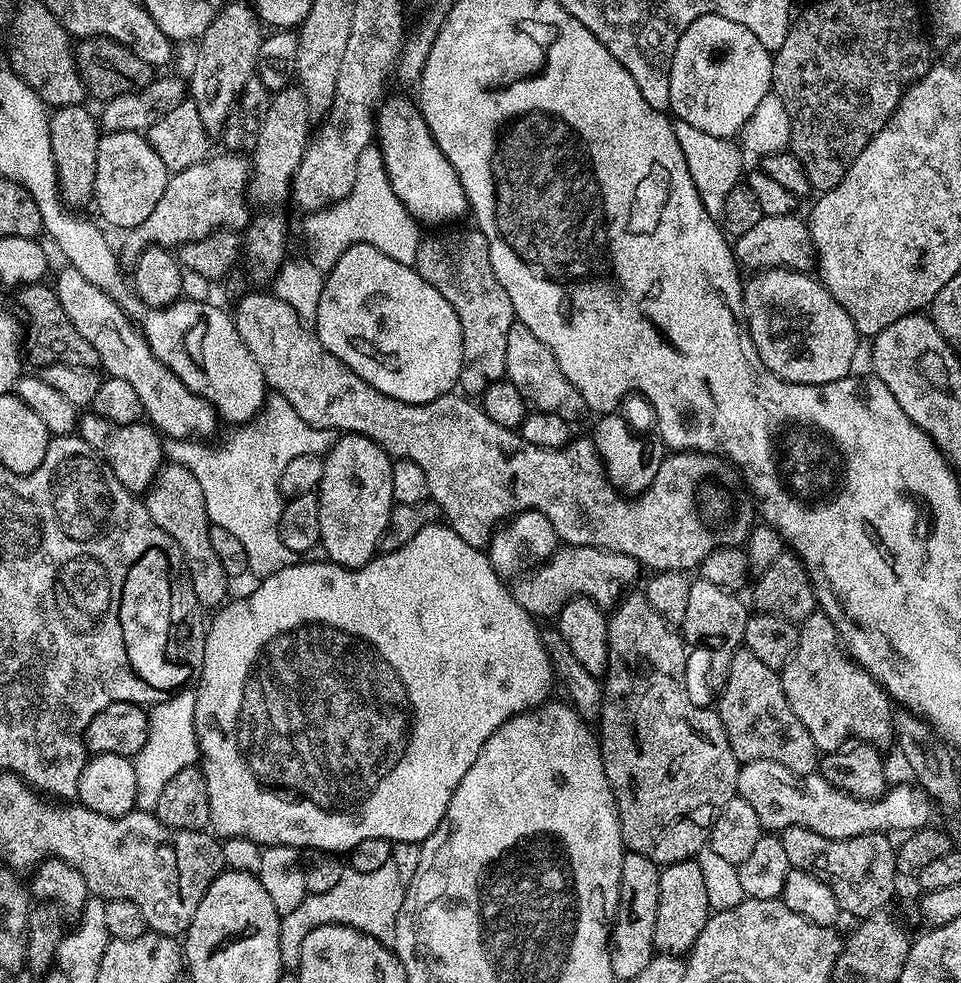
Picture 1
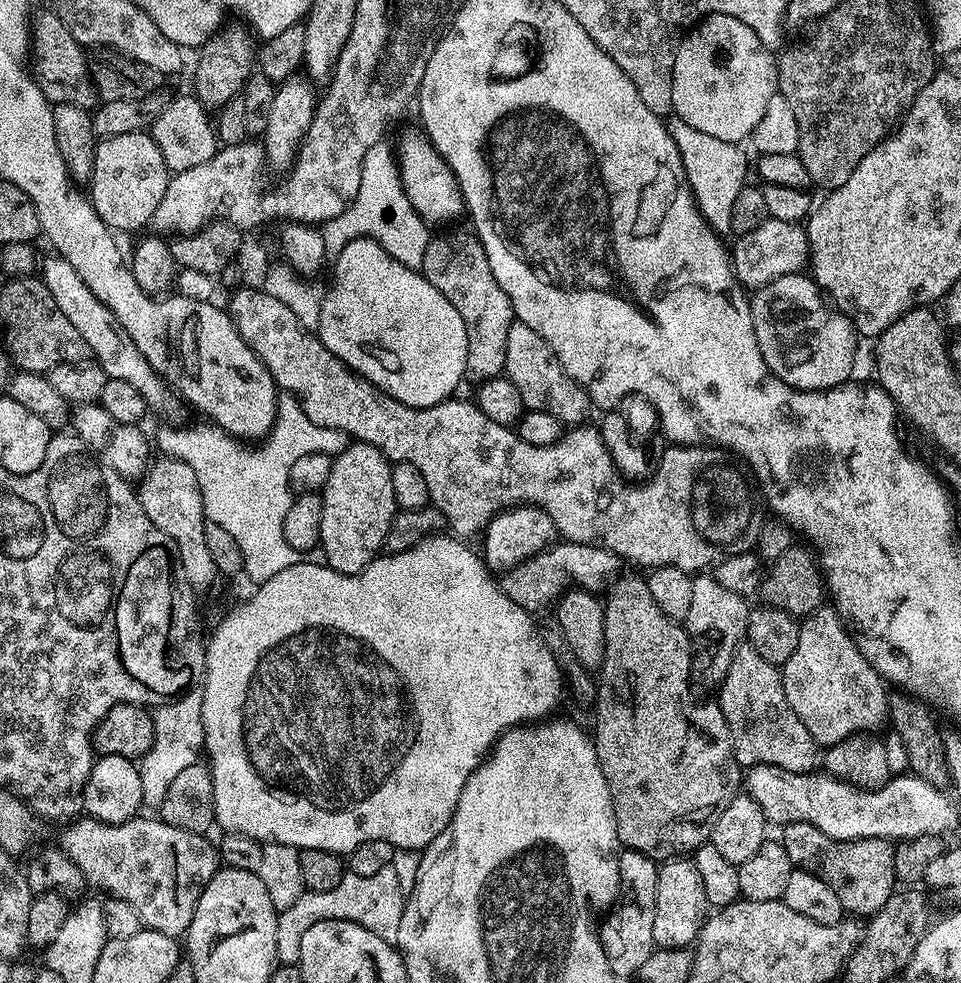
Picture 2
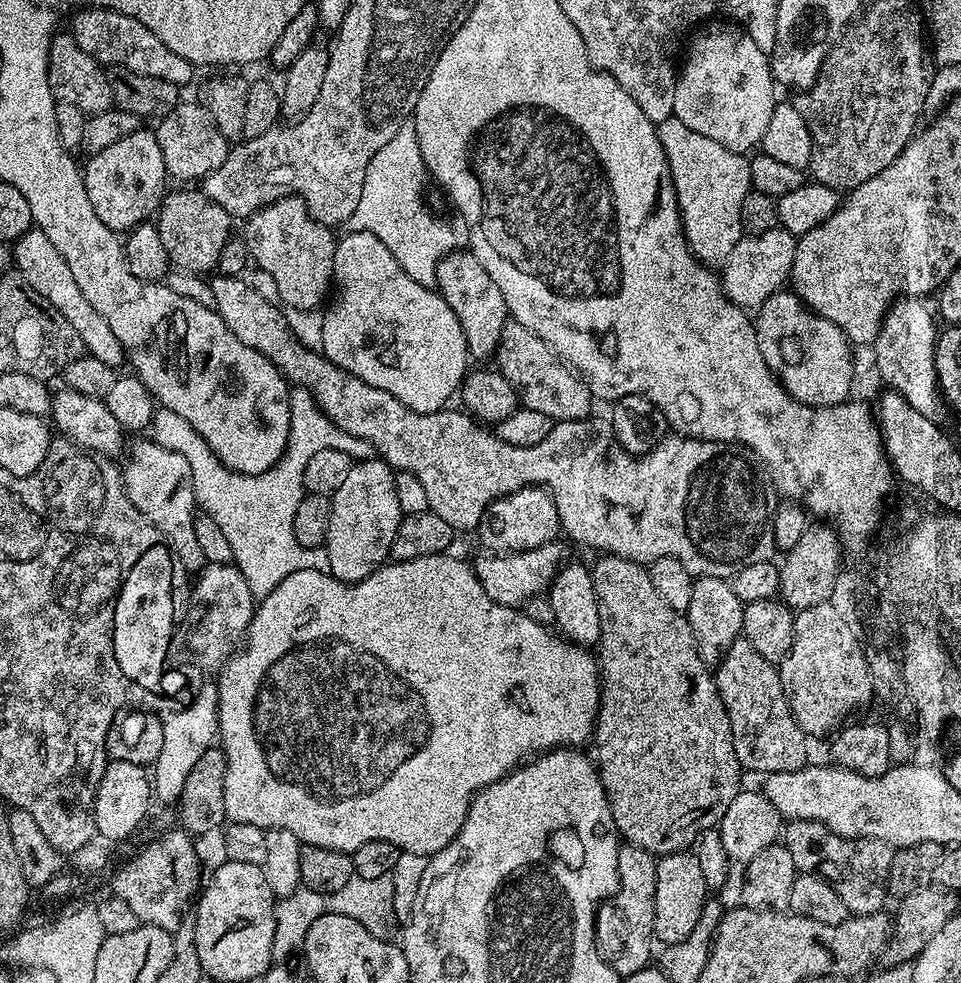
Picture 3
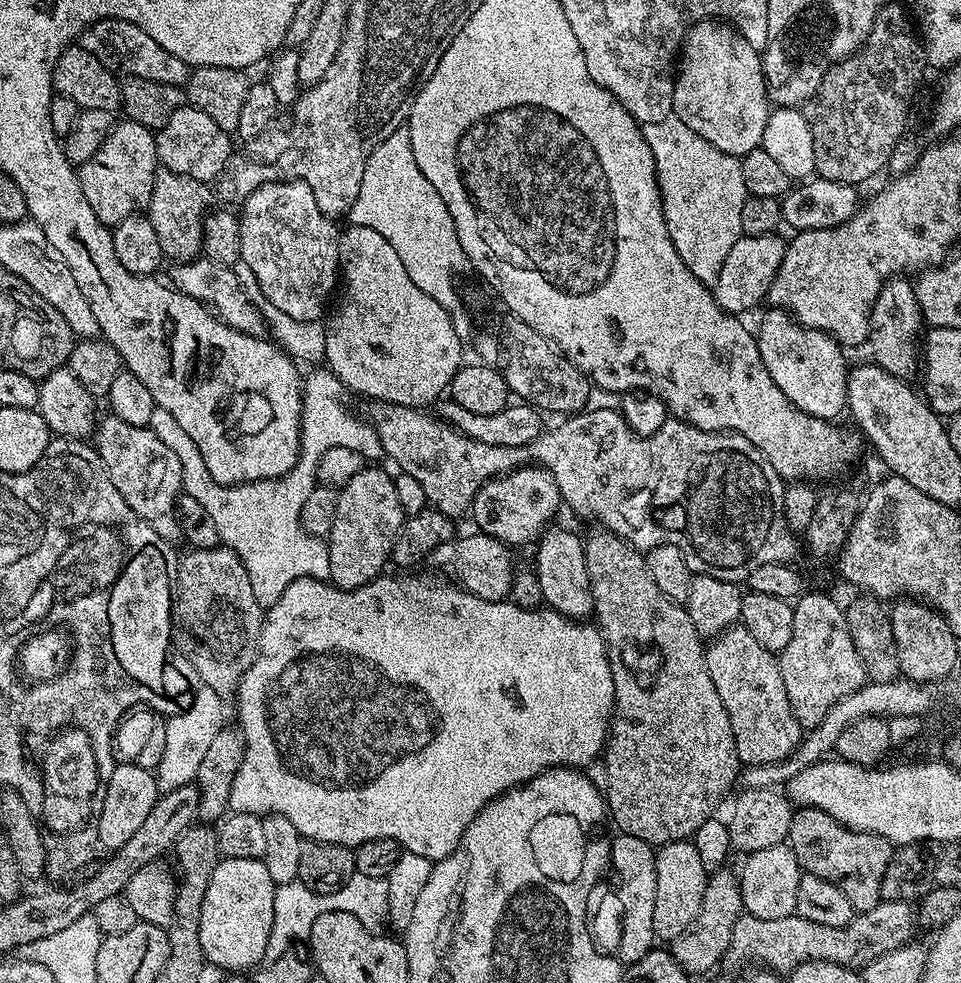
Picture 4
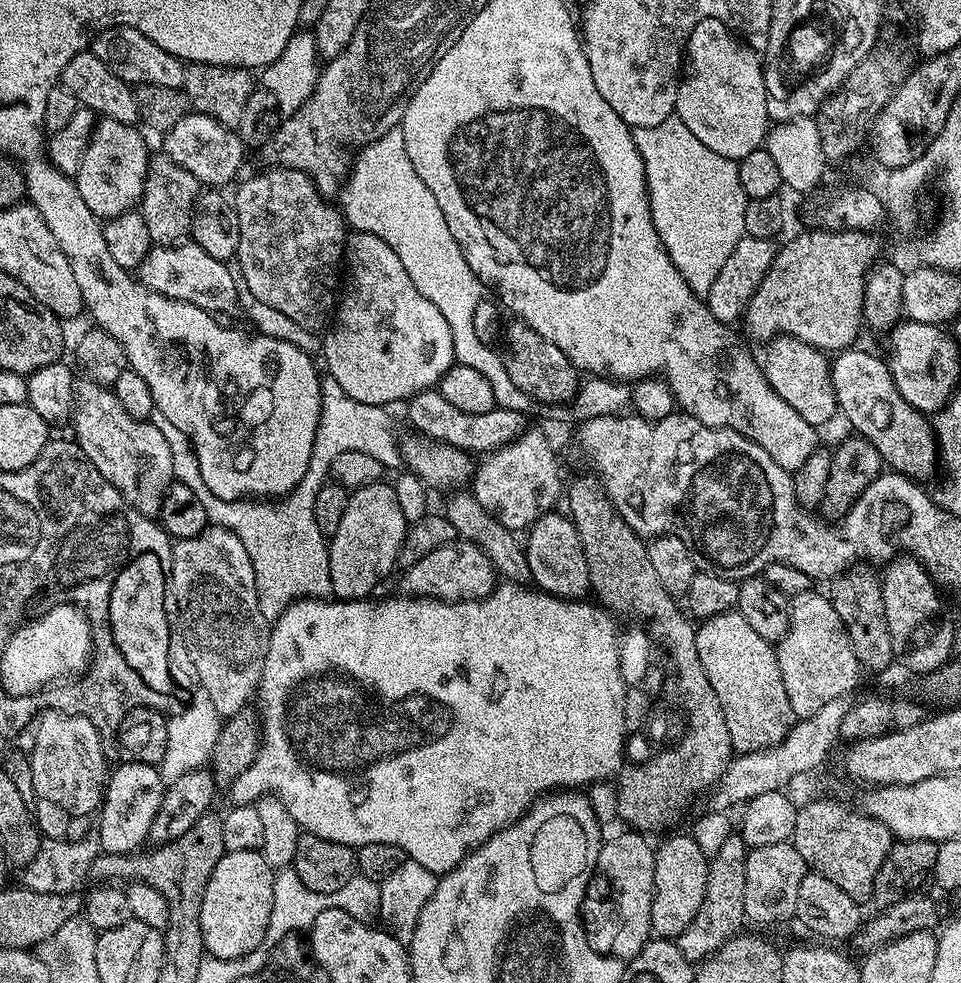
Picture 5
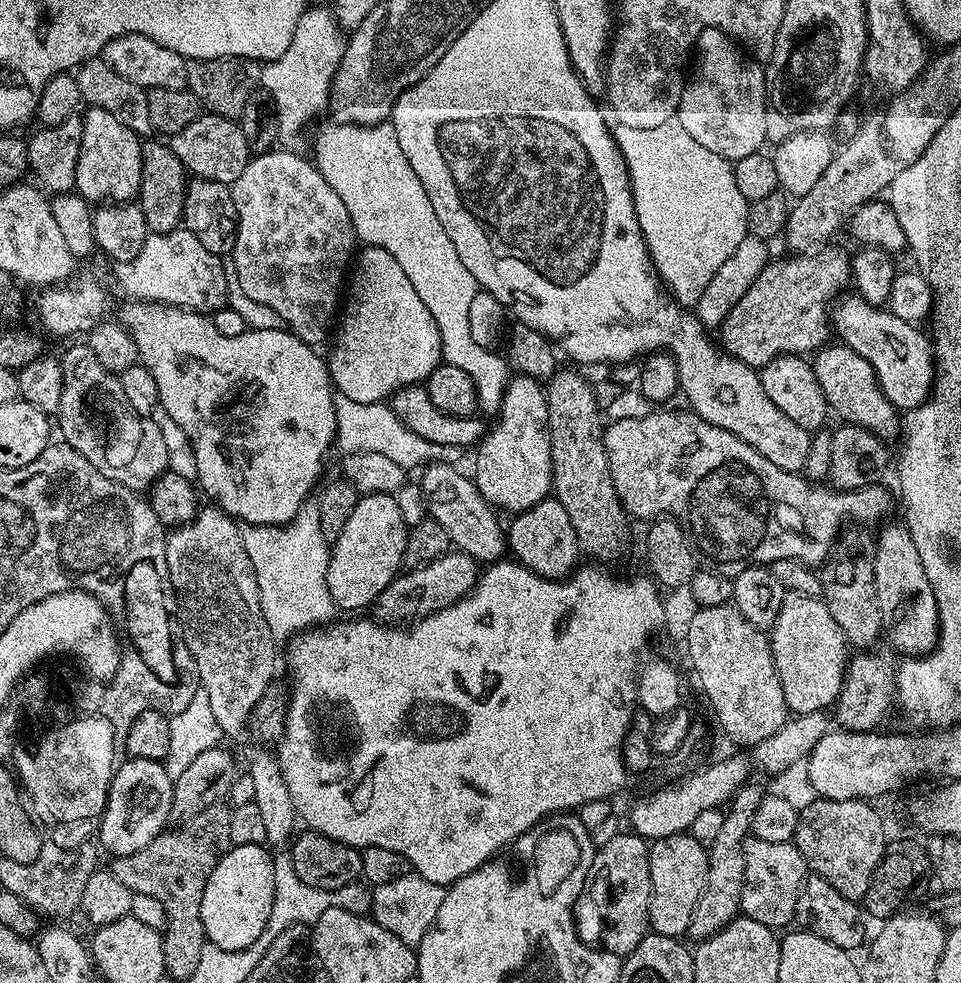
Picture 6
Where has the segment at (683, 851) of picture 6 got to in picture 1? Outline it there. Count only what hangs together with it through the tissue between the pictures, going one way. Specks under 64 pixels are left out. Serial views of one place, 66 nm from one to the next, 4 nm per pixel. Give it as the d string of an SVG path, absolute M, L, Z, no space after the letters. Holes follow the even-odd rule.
M695 858L674 862L661 867L658 882L658 910L654 922L654 949L657 953L683 957L691 952L702 926L706 926L710 909L706 902L706 882L702 882L702 870Z

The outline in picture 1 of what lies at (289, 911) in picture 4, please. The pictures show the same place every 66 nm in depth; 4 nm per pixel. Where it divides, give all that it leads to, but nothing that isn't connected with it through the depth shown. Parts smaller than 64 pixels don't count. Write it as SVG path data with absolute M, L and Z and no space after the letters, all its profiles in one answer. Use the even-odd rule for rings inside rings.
M393 863L374 870L374 874L362 874L346 870L342 882L326 890L326 894L305 896L298 909L281 917L279 930L280 960L285 966L299 967L302 942L306 935L318 926L327 924L345 924L348 928L357 928L365 936L374 938L379 944L391 946L394 942L394 930L398 926L398 910L402 910L406 882L398 874Z

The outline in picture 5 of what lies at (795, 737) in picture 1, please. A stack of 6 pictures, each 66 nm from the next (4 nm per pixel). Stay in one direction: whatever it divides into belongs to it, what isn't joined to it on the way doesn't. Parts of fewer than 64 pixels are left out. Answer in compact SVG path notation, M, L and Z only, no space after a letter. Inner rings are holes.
M739 610L723 612L703 621L696 630L696 649L714 694L718 694L718 706L726 718L726 730L730 730L733 753L765 752L778 746L794 723L790 710L790 698L786 698L786 685L782 683L782 670L778 670L778 658L773 641L762 638L746 623Z

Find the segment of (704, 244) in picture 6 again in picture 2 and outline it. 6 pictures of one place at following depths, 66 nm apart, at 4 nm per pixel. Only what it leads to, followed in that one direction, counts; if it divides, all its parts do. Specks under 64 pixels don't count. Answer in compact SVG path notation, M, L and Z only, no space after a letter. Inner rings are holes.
M675 118L667 121L668 133L672 135L674 146L678 148L678 154L682 160L684 167L684 178L688 181L692 196L696 200L696 207L700 209L705 223L713 233L726 234L732 232L732 215L734 214L734 201L738 199L738 194L746 187L744 180L750 176L750 156L743 152L740 144L731 144L730 142L722 142L722 138L713 138L710 134L702 134L698 130L694 130L694 126L686 126L686 122Z

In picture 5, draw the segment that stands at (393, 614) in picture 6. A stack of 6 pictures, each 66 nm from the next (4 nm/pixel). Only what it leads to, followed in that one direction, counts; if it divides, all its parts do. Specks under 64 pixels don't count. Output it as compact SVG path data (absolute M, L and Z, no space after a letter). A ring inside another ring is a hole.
M459 538L426 554L414 566L403 569L399 591L409 596L427 596L433 600L482 600L497 587L498 573L490 558L476 544Z

